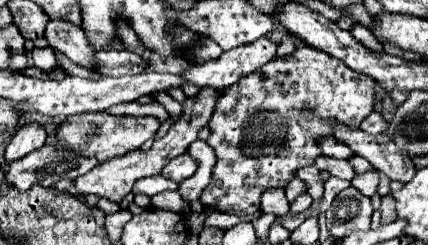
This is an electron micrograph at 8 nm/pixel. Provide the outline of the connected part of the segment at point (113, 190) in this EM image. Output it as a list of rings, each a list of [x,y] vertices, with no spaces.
[[[200,90],[198,96],[188,98],[184,102],[182,118],[170,126],[170,130],[164,138],[154,140],[154,144],[148,152],[134,150],[132,154],[126,154],[124,158],[114,158],[112,162],[104,162],[104,166],[94,166],[88,174],[74,180],[74,188],[80,194],[96,194],[98,198],[108,198],[112,202],[120,202],[132,190],[132,186],[138,178],[160,174],[162,166],[166,166],[172,158],[176,158],[188,150],[188,146],[198,138],[198,130],[208,124],[208,118],[212,116],[212,110],[216,104],[216,96],[218,96],[218,90]]]

